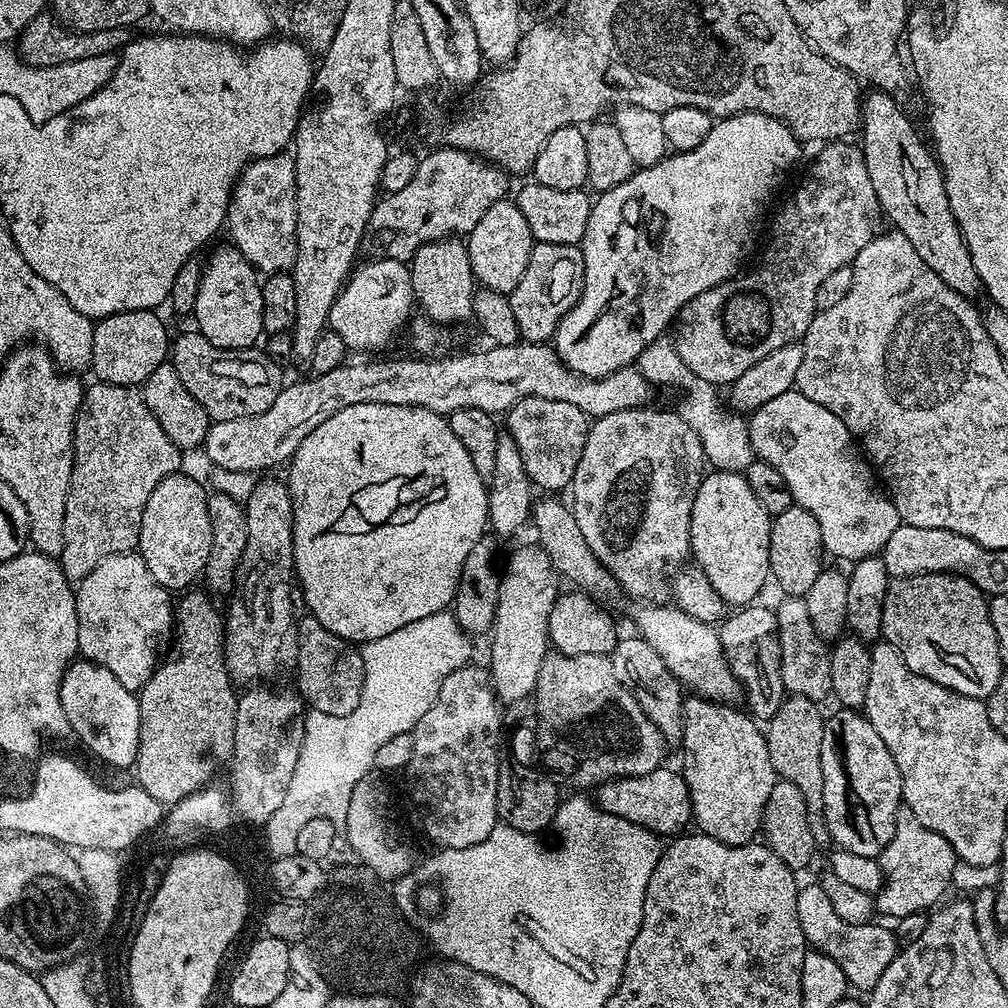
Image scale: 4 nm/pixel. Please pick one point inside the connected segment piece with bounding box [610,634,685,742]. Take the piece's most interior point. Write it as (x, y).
(637, 665)

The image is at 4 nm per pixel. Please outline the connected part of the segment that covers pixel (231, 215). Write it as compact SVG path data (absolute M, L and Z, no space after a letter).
M286 155L257 159L241 172L228 201L226 232L232 235L231 243L260 274L284 274L296 262L296 162Z

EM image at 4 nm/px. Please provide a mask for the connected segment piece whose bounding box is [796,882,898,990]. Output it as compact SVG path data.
M823 883L808 884L799 889L796 894L796 913L802 926L805 941L815 951L826 954L842 966L842 974L846 974L849 985L853 989L870 990L882 978L886 966L894 962L898 951L896 933L891 927L883 928L877 922L867 924L851 924L842 922L838 914L834 914L834 906L830 906L830 898L826 898Z

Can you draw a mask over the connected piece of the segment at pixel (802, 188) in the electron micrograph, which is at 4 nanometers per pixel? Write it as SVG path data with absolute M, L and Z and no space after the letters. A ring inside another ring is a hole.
M848 142L825 143L821 147L824 149L817 154L816 161L809 166L808 173L801 178L800 185L796 188L796 193L777 210L776 217L772 220L772 241L766 244L768 260L757 259L753 263L753 268L745 267L743 270L737 271L736 275L730 277L729 280L723 280L721 284L706 290L702 294L698 294L684 308L680 309L678 319L674 324L674 332L676 328L674 343L678 354L682 358L682 362L688 367L689 373L695 376L697 380L702 380L705 384L713 386L721 386L720 384L731 386L738 378L742 378L742 374L746 374L746 370L750 370L758 361L766 358L766 354L774 354L774 350L778 350L782 345L793 343L797 338L803 337L804 331L808 329L813 316L817 313L816 295L819 292L819 287L822 286L822 282L834 270L838 270L839 267L851 265L852 261L855 260L858 253L862 250L862 246L866 246L866 242L872 240L874 233L877 231L876 215L880 216L882 212L880 202L874 192L874 182L866 168L863 151L857 145L855 148L852 144L844 143Z

